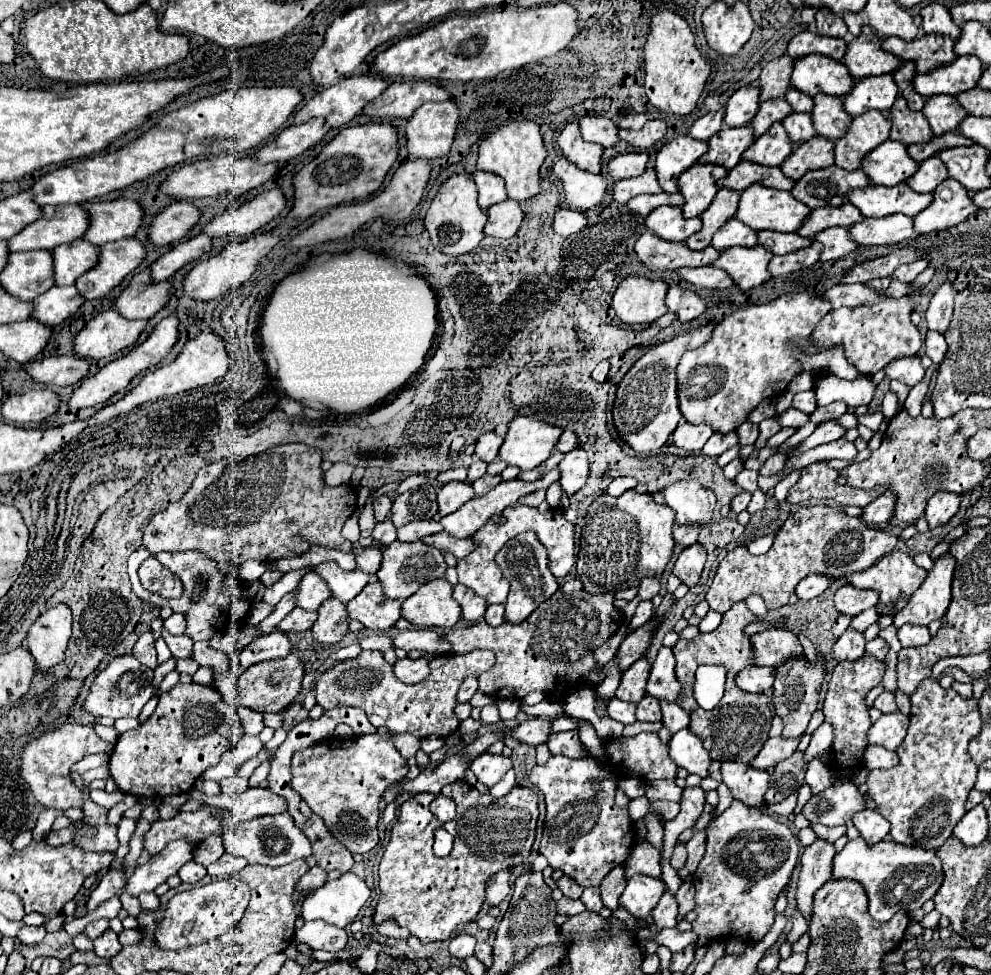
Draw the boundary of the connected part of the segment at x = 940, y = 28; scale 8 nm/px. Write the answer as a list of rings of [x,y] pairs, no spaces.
[[[939,2],[927,4],[921,10],[921,18],[923,18],[923,30],[927,34],[931,34],[931,32],[935,32],[935,34],[947,34],[953,40],[957,40],[959,34],[961,34],[961,28],[951,20],[949,10],[943,4],[939,4]]]

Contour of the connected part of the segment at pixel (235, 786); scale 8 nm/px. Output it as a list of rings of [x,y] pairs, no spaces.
[[[233,774],[233,776],[225,778],[225,780],[221,780],[219,784],[221,784],[221,794],[241,794],[241,792],[245,792],[249,788],[247,778],[243,778],[239,774]]]

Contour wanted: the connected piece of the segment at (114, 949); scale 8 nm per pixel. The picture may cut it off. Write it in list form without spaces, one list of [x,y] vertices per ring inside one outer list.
[[[107,930],[107,932],[103,932],[95,942],[95,954],[97,956],[105,956],[105,958],[113,958],[115,954],[119,954],[119,950],[123,948],[121,944],[119,944],[119,938],[117,938],[117,934],[113,932],[113,930]]]

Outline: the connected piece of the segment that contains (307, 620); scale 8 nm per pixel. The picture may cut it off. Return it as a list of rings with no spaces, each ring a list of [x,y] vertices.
[[[295,608],[277,624],[277,630],[279,632],[303,632],[303,630],[309,630],[315,624],[315,620],[317,620],[317,612]]]

